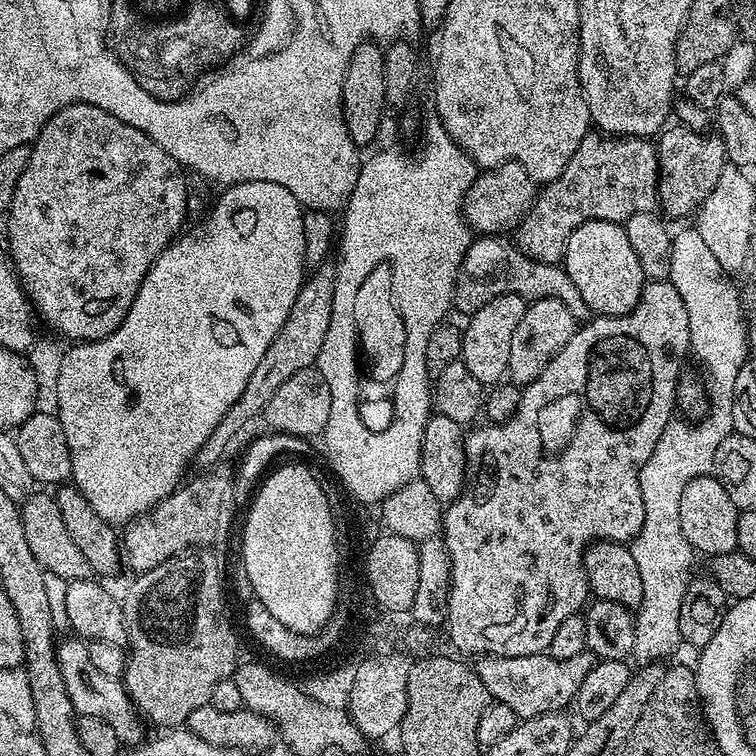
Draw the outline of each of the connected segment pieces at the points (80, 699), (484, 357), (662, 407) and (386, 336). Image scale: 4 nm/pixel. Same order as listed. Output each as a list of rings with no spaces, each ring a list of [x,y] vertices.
[[[80,638],[71,639],[61,639],[56,653],[62,670],[62,682],[66,682],[66,694],[70,694],[73,710],[80,716],[102,718],[102,722],[109,724],[114,729],[114,734],[118,734],[121,745],[135,746],[141,743],[142,717],[132,705],[128,691],[124,689],[123,679],[106,678],[106,674],[100,673],[91,664],[87,643]]]
[[[501,292],[493,300],[484,301],[481,308],[467,317],[468,325],[462,328],[460,359],[480,384],[495,386],[505,379],[510,362],[510,342],[518,322],[522,322],[525,307],[526,301],[517,292]]]
[[[648,280],[640,295],[640,301],[634,306],[634,310],[630,310],[621,316],[596,316],[595,318],[589,319],[587,322],[581,323],[576,329],[574,338],[570,338],[570,342],[566,342],[566,346],[562,346],[562,350],[550,362],[550,366],[546,366],[546,370],[542,370],[542,374],[538,374],[538,378],[534,382],[527,384],[523,391],[521,391],[518,406],[514,410],[514,414],[506,422],[502,422],[501,424],[485,423],[483,425],[484,428],[473,427],[471,431],[467,433],[464,442],[464,453],[466,454],[466,462],[468,463],[468,478],[464,482],[464,491],[461,492],[458,499],[443,509],[442,529],[442,539],[444,545],[450,550],[450,558],[452,559],[450,610],[448,611],[446,631],[452,635],[452,644],[457,648],[457,650],[455,649],[457,653],[465,652],[465,654],[460,654],[463,654],[465,657],[472,656],[468,658],[479,658],[481,656],[529,656],[530,654],[538,654],[539,652],[547,653],[548,647],[550,646],[550,638],[554,638],[554,630],[558,630],[558,626],[567,618],[567,616],[577,615],[577,613],[585,607],[590,593],[588,591],[588,579],[584,573],[584,549],[593,541],[610,540],[630,542],[636,537],[638,530],[642,530],[644,507],[642,506],[642,490],[640,489],[640,471],[642,470],[642,466],[646,466],[646,462],[650,458],[654,446],[658,446],[658,438],[663,434],[666,430],[666,426],[673,419],[674,413],[672,413],[672,407],[677,407],[678,404],[676,389],[682,379],[682,373],[680,373],[680,360],[676,356],[685,355],[687,357],[689,352],[690,318],[686,318],[686,306],[682,306],[682,298],[678,298],[676,287],[668,280]]]
[[[374,274],[362,286],[358,286],[356,306],[352,306],[352,360],[354,360],[354,386],[388,386],[388,376],[392,376],[400,364],[402,350],[408,352],[408,336],[402,336],[402,326],[398,314],[392,308],[380,308],[380,298],[374,298]]]

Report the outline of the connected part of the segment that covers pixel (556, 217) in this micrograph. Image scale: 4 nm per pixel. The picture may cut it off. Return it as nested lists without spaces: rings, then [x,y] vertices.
[[[589,134],[582,138],[578,150],[574,150],[574,158],[566,162],[566,170],[562,170],[558,178],[554,178],[537,191],[535,202],[515,229],[516,247],[538,262],[560,264],[564,259],[566,242],[570,234],[586,222],[605,220],[619,224],[629,220],[634,214],[650,212],[657,207],[656,182],[660,177],[659,161],[656,159],[657,145],[643,136],[616,134],[611,138],[601,138],[595,135]]]

